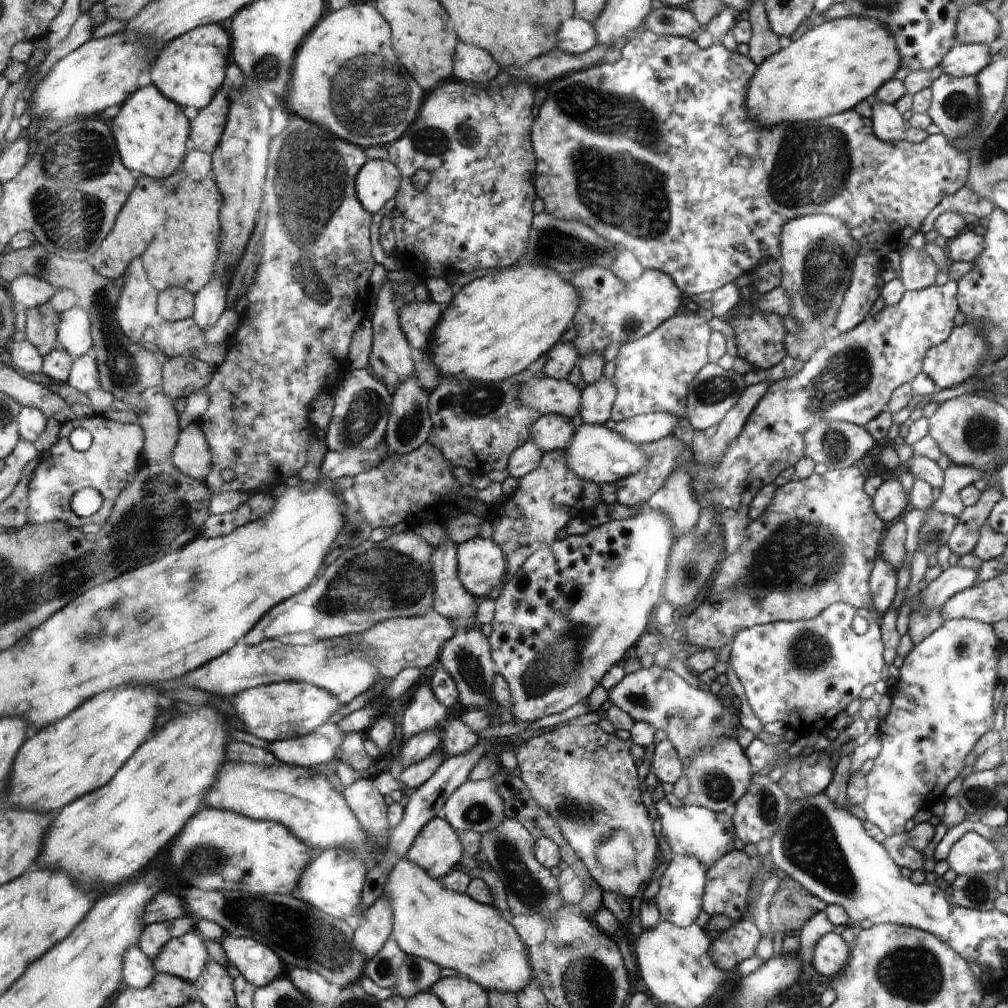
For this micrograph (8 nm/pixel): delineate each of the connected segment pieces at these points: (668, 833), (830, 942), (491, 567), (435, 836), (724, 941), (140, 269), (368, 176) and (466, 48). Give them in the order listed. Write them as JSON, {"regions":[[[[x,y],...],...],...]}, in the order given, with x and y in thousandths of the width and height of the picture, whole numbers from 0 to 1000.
{"regions":[[[[660,790],[650,798],[650,801],[657,817],[657,827],[661,830],[669,847],[690,849],[696,857],[706,859],[722,843],[728,841],[728,831],[726,831],[728,816],[725,805],[706,806],[692,799],[677,799],[675,802],[669,802]]],[[[826,924],[817,927],[807,942],[807,959],[809,964],[817,968],[832,967],[841,956],[843,939],[834,927]]],[[[467,534],[454,543],[458,579],[471,593],[480,593],[505,574],[504,554],[488,534]]],[[[438,810],[429,812],[411,832],[403,850],[418,858],[431,873],[438,874],[458,853],[458,839],[452,823]]],[[[742,911],[729,914],[724,921],[715,924],[712,931],[706,931],[704,937],[704,952],[706,952],[706,956],[710,960],[720,962],[720,964],[730,962],[736,953],[742,952],[749,947],[754,930],[755,925],[748,914]]],[[[137,256],[125,270],[125,286],[122,284],[119,300],[117,300],[117,319],[123,325],[123,329],[133,337],[141,339],[145,327],[154,323],[158,318],[158,297],[160,291],[147,278],[147,270],[143,266],[143,260]]],[[[367,159],[352,177],[353,194],[365,210],[381,211],[398,188],[398,170],[382,159]]],[[[454,44],[454,63],[450,63],[450,75],[458,81],[484,83],[494,73],[494,63],[482,50],[468,44]]]]}

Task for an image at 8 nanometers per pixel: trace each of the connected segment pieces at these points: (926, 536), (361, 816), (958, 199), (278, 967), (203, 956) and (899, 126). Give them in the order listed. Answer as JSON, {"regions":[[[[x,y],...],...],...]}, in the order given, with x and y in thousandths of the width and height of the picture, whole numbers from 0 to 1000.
{"regions":[[[[921,504],[919,510],[921,512],[916,515],[910,542],[922,554],[929,554],[932,544],[939,540],[950,515],[940,509],[927,508],[925,504]]],[[[356,772],[343,780],[340,787],[355,813],[366,822],[367,829],[375,835],[375,843],[381,843],[386,829],[384,799],[380,789],[367,772]]],[[[954,187],[954,190],[950,190],[950,194],[942,194],[942,198],[935,198],[935,202],[931,202],[931,206],[927,206],[927,210],[923,210],[923,214],[919,214],[919,226],[915,226],[915,232],[927,227],[929,216],[937,210],[959,210],[977,220],[986,207],[985,200],[972,196],[962,187]]],[[[228,926],[220,938],[226,951],[236,960],[236,965],[252,978],[263,979],[276,971],[280,964],[280,954],[267,938]]],[[[195,923],[171,933],[154,952],[158,965],[178,968],[194,975],[208,956],[208,942]]],[[[867,94],[862,95],[861,99],[865,107],[866,131],[878,140],[897,140],[897,118],[891,108],[886,103],[869,99]]]]}

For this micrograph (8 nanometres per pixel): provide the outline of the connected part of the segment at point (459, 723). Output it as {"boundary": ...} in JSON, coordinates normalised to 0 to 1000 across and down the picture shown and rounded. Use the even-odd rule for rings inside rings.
{"boundary":[[[458,710],[450,712],[444,717],[440,734],[438,734],[438,746],[444,751],[454,748],[462,748],[474,737],[475,732],[469,723],[458,714]]]}

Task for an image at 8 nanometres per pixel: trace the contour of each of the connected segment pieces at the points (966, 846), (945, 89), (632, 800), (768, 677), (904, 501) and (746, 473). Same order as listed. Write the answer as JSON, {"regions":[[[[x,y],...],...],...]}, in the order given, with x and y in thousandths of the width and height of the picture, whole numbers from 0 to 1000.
{"regions":[[[[967,824],[958,825],[942,841],[938,853],[941,861],[950,868],[964,865],[993,866],[996,863],[992,843]]],[[[935,72],[923,86],[924,102],[920,112],[925,122],[933,127],[933,131],[945,141],[968,131],[974,121],[973,88],[969,76],[946,76]]],[[[586,717],[552,721],[524,735],[514,735],[509,742],[517,773],[526,790],[553,815],[558,829],[577,852],[587,871],[598,884],[609,885],[624,893],[637,883],[641,875],[647,874],[655,851],[645,810],[635,794],[633,764],[623,746],[627,737],[626,733],[615,734],[611,727],[601,728],[593,717]]],[[[827,598],[825,601],[819,603],[818,606],[815,606],[813,610],[809,611],[804,615],[797,616],[772,616],[770,618],[762,618],[756,621],[748,621],[748,623],[742,623],[742,625],[735,626],[736,631],[732,631],[732,635],[728,635],[726,639],[726,649],[724,649],[724,655],[722,655],[722,661],[728,665],[728,669],[732,671],[736,681],[739,685],[739,689],[744,698],[748,708],[754,713],[757,719],[761,716],[780,716],[784,720],[783,726],[785,730],[789,731],[800,731],[800,728],[806,728],[809,726],[812,728],[812,724],[815,722],[824,723],[825,712],[835,706],[851,688],[853,685],[859,681],[859,679],[866,679],[871,677],[875,671],[875,661],[877,661],[877,655],[875,655],[875,645],[877,645],[877,639],[873,635],[873,625],[871,625],[871,616],[870,614],[861,615],[861,624],[857,629],[850,629],[845,623],[845,615],[850,610],[849,604],[846,600],[841,598]]],[[[879,471],[876,479],[866,492],[866,505],[879,520],[895,512],[901,502],[901,490],[891,475]]],[[[944,278],[936,284],[898,288],[891,302],[878,304],[845,328],[821,335],[791,372],[766,378],[739,424],[723,439],[719,455],[708,468],[708,482],[698,492],[689,492],[710,504],[721,551],[734,547],[742,534],[745,521],[740,518],[740,508],[750,486],[770,476],[778,464],[787,464],[800,450],[798,437],[807,416],[813,414],[857,424],[879,406],[891,383],[904,380],[914,371],[923,345],[936,340],[946,327],[946,313],[952,307],[948,293],[949,281]]]]}

